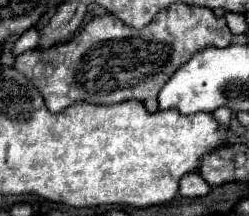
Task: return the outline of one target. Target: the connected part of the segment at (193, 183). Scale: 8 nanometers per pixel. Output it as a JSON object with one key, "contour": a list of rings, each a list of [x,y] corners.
{"contour":[[[198,172],[186,174],[186,176],[180,180],[180,194],[182,194],[182,196],[198,198],[198,196],[206,196],[208,192],[210,192],[210,186],[208,186],[208,182],[206,182]]]}

